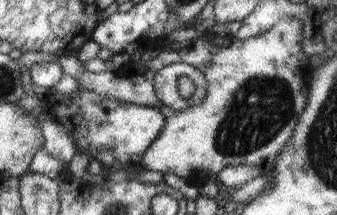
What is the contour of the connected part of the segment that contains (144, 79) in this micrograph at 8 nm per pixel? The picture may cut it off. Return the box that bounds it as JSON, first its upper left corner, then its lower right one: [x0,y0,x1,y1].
[58,17,314,181]

